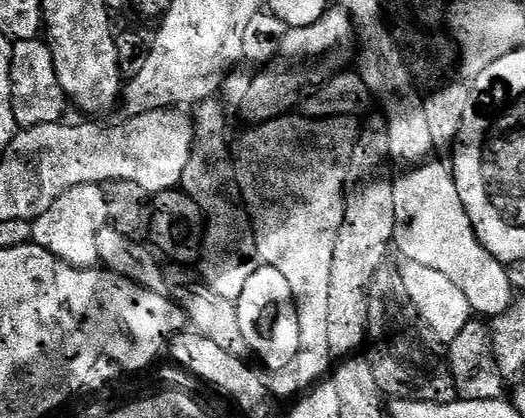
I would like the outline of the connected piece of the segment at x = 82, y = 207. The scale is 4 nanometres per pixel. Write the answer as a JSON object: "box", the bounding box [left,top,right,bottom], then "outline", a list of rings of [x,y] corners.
{"box":[32,185,107,269],"outline":[[[100,185],[71,187],[43,211],[33,218],[32,244],[51,251],[51,255],[73,265],[77,269],[91,269],[98,264],[97,239],[99,231],[107,225],[107,203],[103,200]]]}

